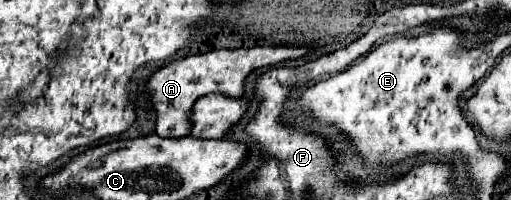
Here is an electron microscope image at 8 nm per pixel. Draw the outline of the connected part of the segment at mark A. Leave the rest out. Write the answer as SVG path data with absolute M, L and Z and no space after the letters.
M237 48L237 50L211 50L205 54L191 54L181 60L173 60L161 68L157 68L147 80L147 92L151 96L153 108L157 112L157 134L159 136L187 136L189 126L189 110L193 102L211 92L225 94L231 98L239 98L243 94L245 76L249 76L255 68L275 66L289 58L299 58L307 50L305 48Z

